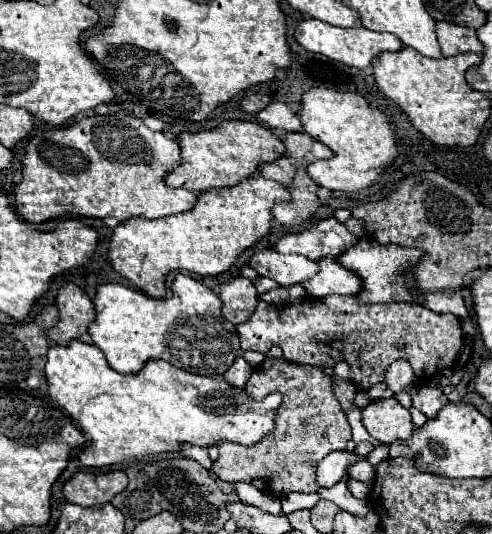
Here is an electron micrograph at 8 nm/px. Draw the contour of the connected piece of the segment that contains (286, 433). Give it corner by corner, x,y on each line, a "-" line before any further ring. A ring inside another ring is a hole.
266,358
250,376
246,392
252,398
264,398
272,392
282,392
284,402
276,412
276,430
256,446
220,442
220,458
214,462
214,472
226,482
248,482
268,494
316,492
316,466
330,452
344,450
350,440
350,424
332,394
330,376
318,366
294,366
284,358

